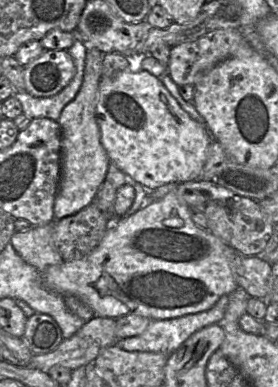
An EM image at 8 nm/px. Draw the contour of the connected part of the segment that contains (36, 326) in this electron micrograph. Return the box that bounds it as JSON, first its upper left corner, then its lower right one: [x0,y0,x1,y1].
[22,313,64,355]

